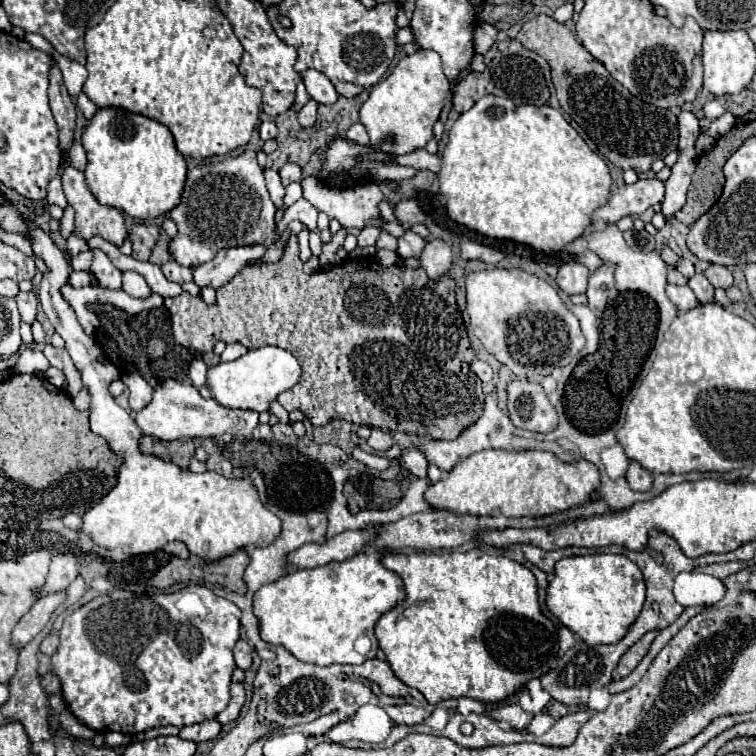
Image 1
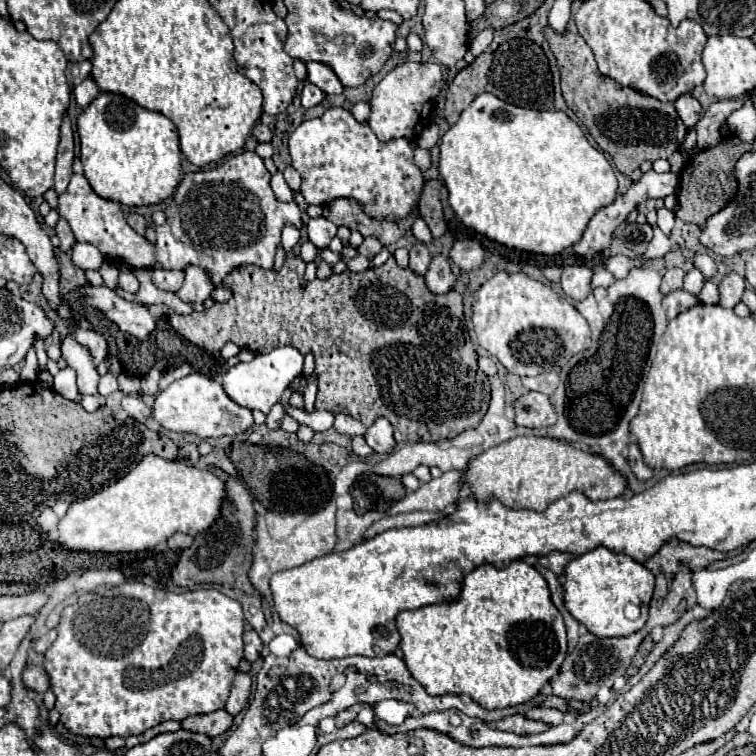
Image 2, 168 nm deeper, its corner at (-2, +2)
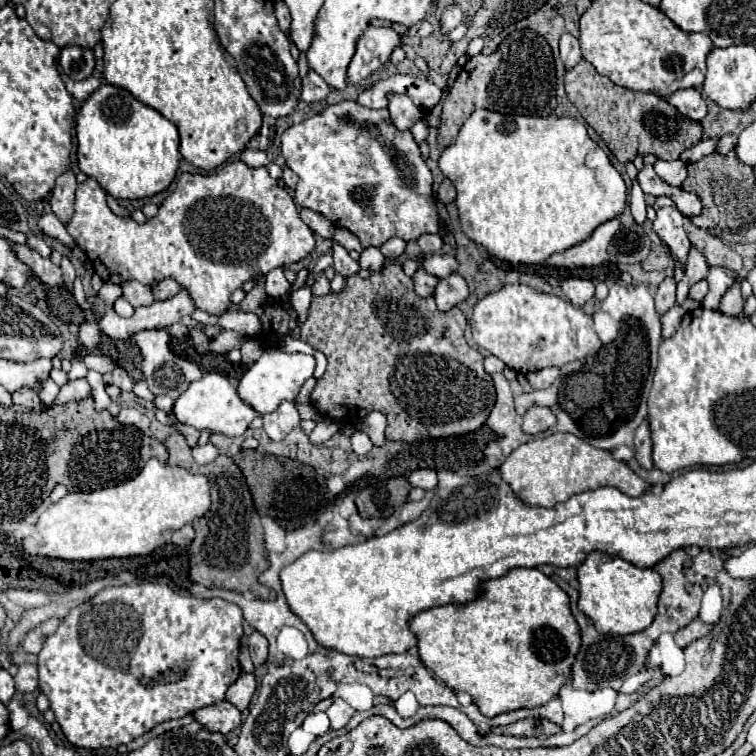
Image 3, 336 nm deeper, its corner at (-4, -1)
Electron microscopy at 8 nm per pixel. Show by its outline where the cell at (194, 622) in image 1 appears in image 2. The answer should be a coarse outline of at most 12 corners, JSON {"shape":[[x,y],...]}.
{"shape":[[132,582],[64,608],[60,720],[126,738],[226,706],[240,602]]}

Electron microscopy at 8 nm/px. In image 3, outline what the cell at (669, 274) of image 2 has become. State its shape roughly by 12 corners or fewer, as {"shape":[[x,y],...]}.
{"shape":[[664,279],[654,295],[656,313],[676,303],[674,279]]}

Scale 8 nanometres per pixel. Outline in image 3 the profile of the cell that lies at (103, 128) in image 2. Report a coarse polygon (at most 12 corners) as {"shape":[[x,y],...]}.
{"shape":[[102,83],[76,115],[80,171],[116,199],[174,181],[176,125]]}

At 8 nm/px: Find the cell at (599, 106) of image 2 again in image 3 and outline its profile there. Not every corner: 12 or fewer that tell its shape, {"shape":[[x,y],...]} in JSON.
{"shape":[[586,59],[566,93],[620,163],[674,161],[702,125]]}

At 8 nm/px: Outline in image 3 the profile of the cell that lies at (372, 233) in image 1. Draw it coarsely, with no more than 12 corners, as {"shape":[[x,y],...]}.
{"shape":[[376,247],[364,249],[360,267],[370,273],[384,269],[384,257]]}

